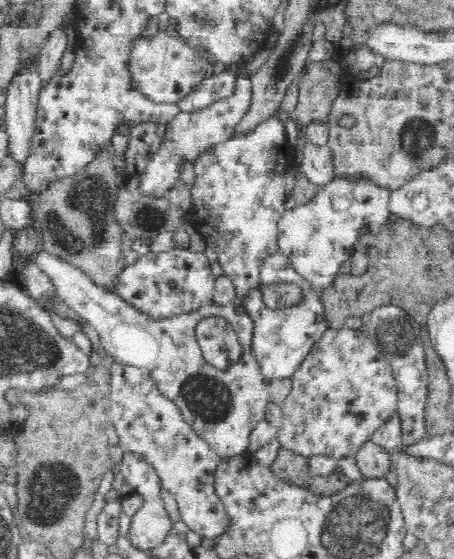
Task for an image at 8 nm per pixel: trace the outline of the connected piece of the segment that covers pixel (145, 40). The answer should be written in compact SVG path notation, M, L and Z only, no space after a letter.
M164 32L149 37L140 35L133 43L129 66L135 86L156 103L180 103L185 95L196 91L202 80L213 75L208 59L201 58L184 38Z

